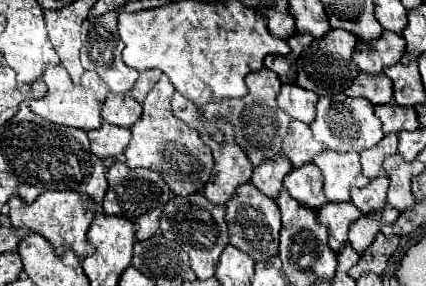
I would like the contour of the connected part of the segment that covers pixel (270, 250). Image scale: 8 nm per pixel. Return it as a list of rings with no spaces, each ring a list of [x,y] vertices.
[[[244,184],[236,190],[236,196],[226,204],[226,224],[230,230],[230,244],[238,250],[246,252],[254,262],[264,262],[278,254],[278,238],[280,238],[280,210],[276,202],[252,184]]]

